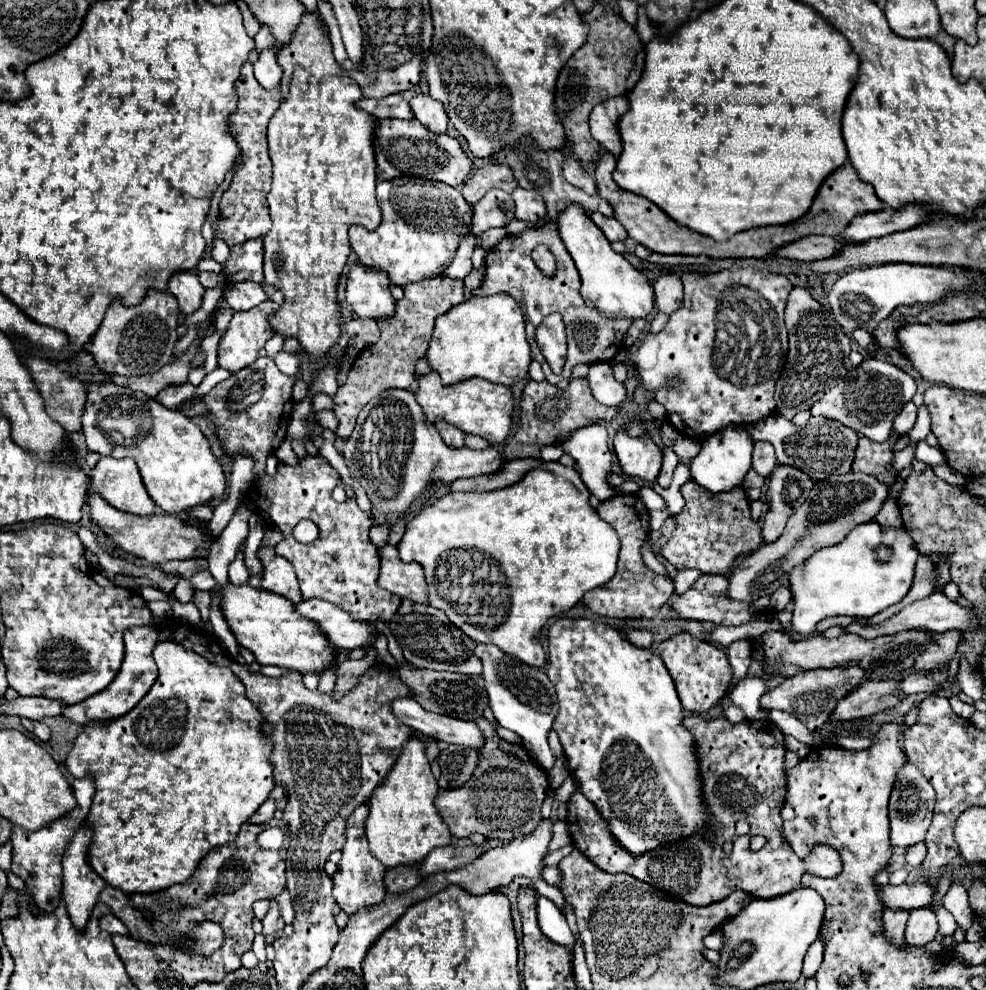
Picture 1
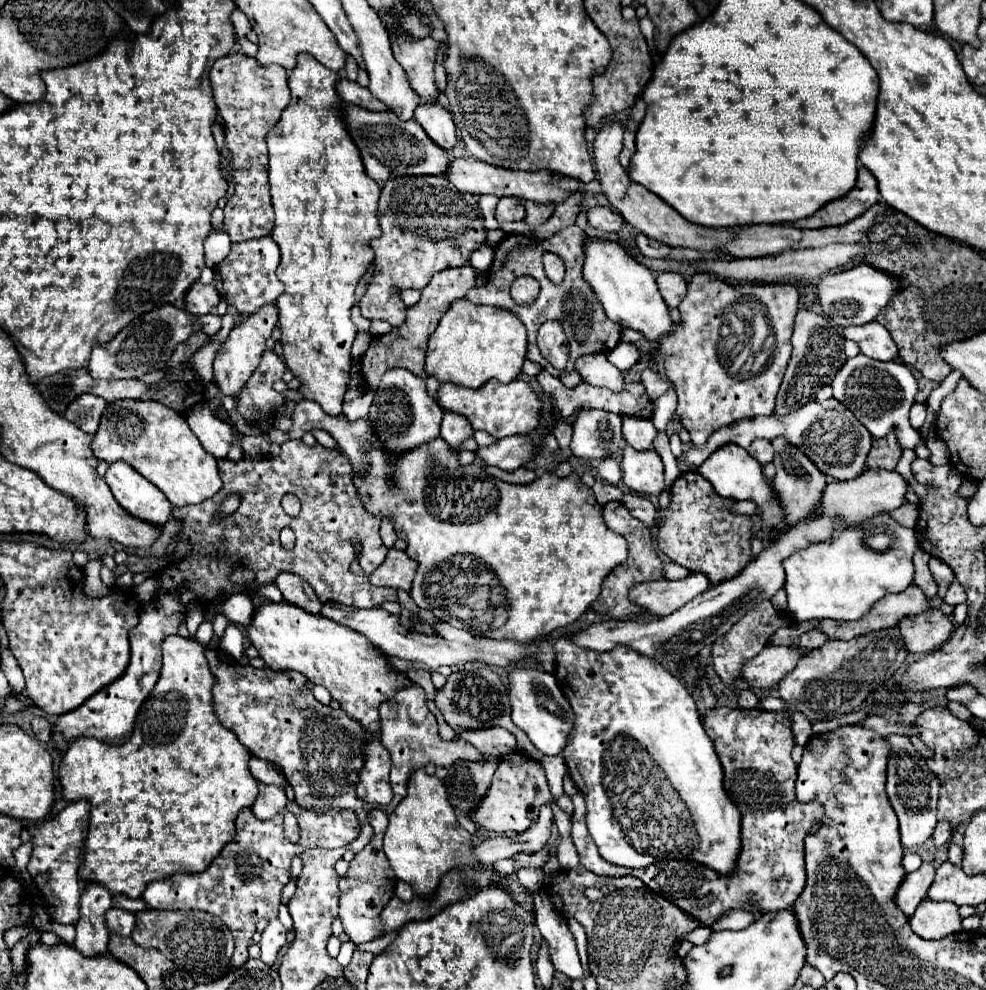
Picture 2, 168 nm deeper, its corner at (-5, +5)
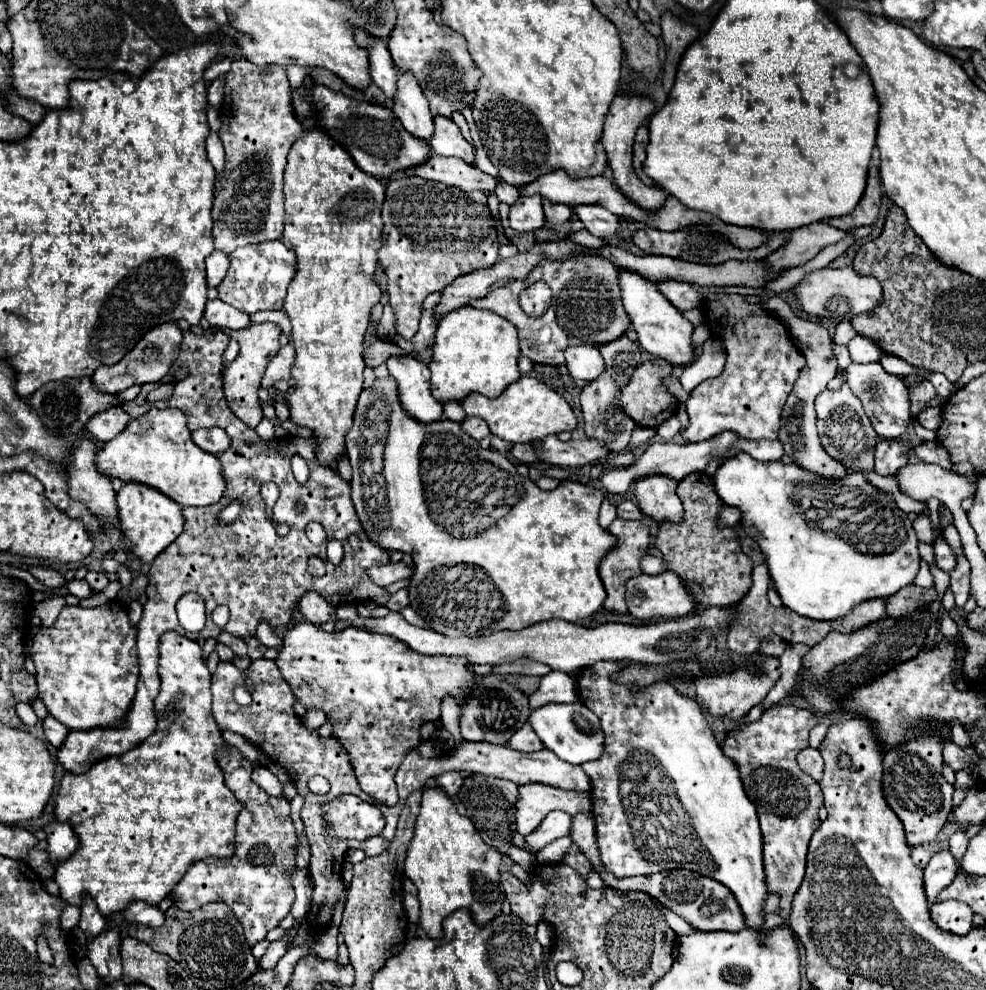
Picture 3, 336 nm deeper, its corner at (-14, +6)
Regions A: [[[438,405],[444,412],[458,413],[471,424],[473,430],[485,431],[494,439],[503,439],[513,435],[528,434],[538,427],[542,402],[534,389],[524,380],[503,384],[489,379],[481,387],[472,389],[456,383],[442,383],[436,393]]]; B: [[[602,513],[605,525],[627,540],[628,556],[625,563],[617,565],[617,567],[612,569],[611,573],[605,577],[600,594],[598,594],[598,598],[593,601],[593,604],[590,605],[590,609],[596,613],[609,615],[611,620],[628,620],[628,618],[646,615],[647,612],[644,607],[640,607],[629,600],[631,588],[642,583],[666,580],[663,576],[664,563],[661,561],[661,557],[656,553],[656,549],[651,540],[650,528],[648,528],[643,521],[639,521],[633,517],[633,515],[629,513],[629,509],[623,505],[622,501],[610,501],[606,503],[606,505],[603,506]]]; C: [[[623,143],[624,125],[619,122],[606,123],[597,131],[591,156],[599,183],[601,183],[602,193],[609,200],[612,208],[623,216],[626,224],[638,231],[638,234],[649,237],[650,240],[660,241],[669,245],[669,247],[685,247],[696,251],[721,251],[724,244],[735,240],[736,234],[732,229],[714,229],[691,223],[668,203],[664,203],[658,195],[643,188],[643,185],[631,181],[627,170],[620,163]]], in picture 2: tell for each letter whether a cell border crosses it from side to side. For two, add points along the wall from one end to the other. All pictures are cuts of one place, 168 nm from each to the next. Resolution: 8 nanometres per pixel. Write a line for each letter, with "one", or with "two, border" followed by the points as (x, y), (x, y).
A: one
B: one
C: one

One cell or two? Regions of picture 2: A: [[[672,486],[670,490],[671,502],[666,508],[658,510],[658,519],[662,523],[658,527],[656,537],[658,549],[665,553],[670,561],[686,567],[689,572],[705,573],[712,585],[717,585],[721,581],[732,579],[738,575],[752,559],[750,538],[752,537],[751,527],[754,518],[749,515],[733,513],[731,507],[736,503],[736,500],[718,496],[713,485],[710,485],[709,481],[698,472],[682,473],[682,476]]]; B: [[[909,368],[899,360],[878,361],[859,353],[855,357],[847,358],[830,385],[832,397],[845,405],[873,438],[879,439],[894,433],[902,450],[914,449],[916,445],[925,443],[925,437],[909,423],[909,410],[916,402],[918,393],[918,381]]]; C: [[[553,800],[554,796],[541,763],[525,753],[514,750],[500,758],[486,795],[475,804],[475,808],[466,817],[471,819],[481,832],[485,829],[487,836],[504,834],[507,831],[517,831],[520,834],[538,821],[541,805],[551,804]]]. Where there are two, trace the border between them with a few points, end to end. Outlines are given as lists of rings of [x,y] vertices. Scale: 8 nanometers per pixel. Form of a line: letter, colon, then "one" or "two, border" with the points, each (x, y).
A: one
B: one
C: one

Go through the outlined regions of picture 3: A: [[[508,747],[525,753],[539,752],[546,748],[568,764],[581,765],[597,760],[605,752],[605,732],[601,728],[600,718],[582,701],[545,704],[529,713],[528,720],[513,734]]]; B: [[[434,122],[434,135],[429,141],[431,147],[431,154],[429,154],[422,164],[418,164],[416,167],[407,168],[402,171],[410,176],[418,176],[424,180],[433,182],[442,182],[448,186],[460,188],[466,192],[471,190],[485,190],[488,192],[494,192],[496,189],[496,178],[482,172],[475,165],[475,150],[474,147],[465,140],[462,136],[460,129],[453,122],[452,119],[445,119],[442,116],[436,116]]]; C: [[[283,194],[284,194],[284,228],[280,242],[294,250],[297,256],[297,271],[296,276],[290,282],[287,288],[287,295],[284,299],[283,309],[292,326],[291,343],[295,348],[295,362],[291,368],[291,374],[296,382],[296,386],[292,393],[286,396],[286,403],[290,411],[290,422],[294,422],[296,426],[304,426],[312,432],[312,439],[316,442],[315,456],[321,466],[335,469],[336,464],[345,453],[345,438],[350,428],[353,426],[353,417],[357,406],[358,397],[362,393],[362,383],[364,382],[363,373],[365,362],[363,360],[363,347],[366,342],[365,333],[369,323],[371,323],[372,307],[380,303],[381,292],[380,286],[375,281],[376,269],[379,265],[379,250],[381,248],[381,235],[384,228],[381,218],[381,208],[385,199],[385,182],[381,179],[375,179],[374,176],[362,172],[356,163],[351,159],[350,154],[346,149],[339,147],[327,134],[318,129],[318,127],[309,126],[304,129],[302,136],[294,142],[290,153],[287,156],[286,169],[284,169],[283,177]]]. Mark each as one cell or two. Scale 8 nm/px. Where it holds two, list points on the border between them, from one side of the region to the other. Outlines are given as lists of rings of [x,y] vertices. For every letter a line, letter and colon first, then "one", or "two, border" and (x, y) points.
A: two, border (528, 719), (533, 731), (545, 747)
B: two, border (432, 152), (440, 155), (456, 156), (474, 165)
C: one

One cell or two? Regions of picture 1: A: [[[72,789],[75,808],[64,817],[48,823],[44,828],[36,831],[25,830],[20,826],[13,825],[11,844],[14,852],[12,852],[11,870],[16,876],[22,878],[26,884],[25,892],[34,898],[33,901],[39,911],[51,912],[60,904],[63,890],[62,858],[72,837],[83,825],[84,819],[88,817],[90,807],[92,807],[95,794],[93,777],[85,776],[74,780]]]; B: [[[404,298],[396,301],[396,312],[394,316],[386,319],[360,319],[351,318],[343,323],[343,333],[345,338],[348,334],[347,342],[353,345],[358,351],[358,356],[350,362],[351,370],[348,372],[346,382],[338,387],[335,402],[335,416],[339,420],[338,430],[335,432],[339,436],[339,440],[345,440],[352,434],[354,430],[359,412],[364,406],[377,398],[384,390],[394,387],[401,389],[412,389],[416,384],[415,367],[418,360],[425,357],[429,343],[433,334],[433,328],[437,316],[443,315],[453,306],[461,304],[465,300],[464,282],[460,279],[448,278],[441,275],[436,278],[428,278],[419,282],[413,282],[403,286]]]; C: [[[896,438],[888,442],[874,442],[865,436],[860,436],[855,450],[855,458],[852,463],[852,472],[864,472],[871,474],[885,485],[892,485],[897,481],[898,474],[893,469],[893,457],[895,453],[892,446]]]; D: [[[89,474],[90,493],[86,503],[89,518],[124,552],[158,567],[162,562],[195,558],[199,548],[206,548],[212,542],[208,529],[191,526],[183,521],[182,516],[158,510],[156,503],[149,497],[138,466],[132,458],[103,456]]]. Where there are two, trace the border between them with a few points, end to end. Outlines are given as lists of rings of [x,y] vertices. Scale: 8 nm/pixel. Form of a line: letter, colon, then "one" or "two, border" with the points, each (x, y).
A: one
B: two, border (377, 321), (376, 323), (380, 330), (379, 338), (359, 351)
C: one
D: two, border (90, 492), (96, 492), (108, 504), (121, 511), (139, 515), (152, 515), (158, 511)

